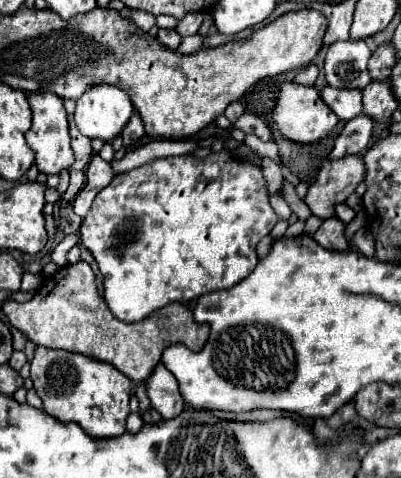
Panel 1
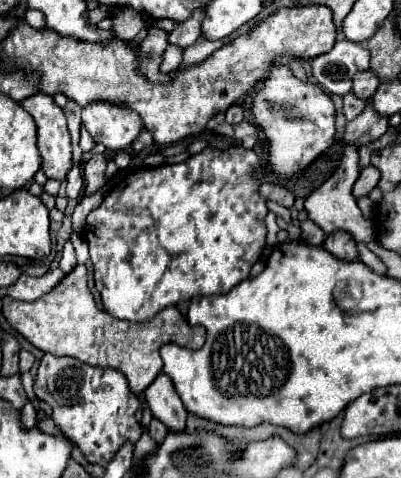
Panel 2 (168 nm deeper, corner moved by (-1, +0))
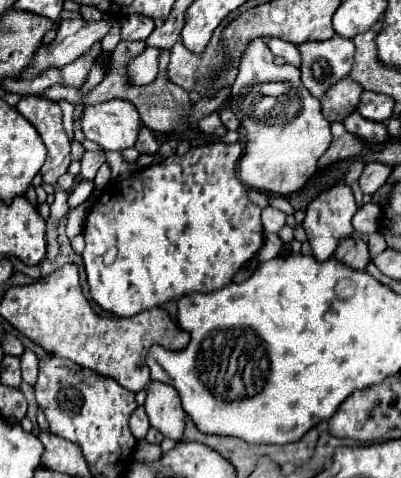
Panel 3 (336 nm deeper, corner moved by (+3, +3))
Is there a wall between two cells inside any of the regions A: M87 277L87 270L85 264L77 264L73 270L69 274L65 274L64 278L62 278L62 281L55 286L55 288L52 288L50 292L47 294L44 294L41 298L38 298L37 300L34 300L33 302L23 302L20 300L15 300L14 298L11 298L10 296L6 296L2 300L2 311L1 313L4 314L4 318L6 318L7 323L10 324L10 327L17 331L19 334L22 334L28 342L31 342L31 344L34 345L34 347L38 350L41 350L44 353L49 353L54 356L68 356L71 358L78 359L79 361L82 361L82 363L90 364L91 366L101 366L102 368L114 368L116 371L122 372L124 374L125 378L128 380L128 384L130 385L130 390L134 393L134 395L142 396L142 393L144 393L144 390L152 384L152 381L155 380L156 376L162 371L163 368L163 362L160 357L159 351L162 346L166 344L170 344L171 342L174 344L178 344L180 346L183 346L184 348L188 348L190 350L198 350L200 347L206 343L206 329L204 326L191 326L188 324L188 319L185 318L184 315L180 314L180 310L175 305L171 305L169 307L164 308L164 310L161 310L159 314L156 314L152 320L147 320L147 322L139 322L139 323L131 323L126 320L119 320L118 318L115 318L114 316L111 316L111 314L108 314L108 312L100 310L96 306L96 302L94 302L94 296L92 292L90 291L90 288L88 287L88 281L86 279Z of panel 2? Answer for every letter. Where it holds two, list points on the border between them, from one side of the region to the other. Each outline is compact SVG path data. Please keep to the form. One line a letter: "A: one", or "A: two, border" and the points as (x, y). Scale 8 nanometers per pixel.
A: one

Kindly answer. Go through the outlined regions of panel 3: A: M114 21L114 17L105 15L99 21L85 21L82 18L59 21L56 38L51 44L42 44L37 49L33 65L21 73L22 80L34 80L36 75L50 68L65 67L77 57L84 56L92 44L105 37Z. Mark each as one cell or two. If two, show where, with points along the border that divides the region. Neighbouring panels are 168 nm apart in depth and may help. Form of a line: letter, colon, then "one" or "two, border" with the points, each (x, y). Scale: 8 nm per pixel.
A: one

